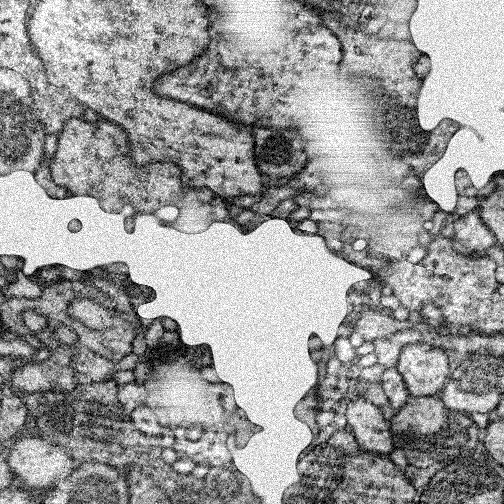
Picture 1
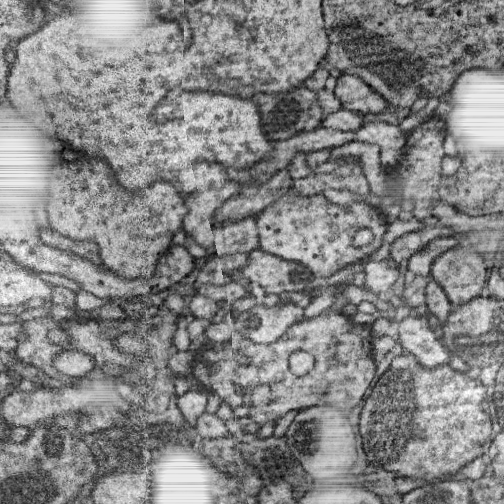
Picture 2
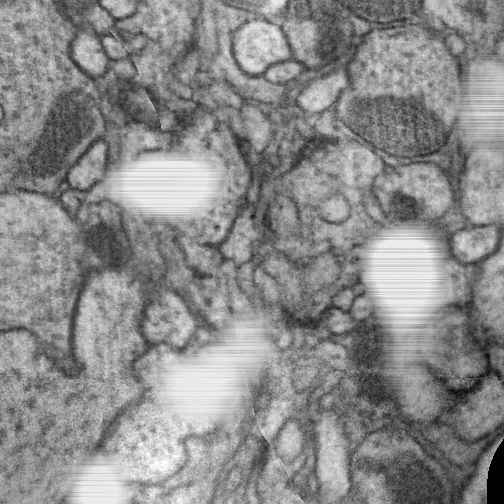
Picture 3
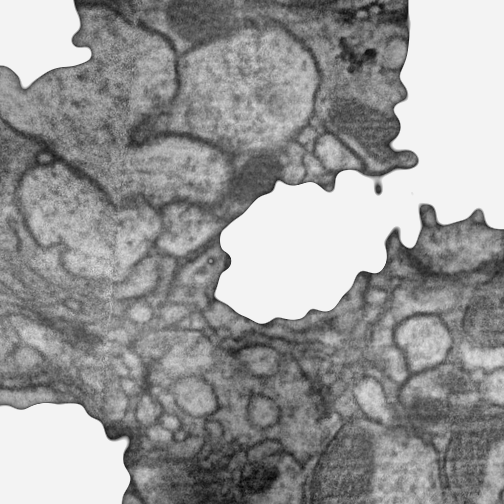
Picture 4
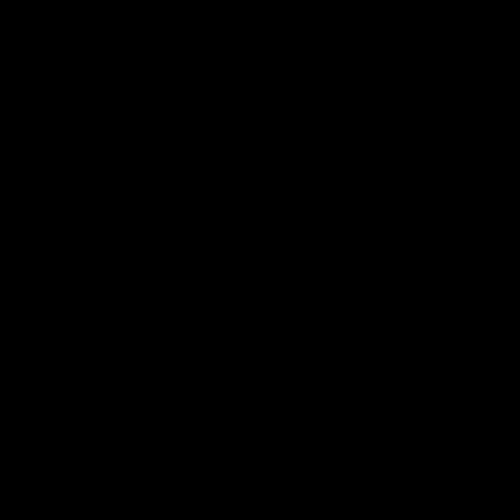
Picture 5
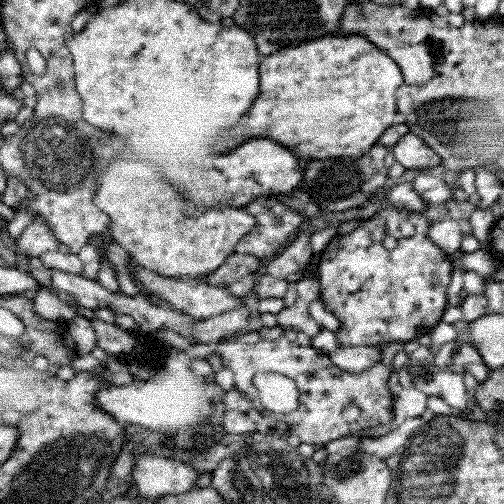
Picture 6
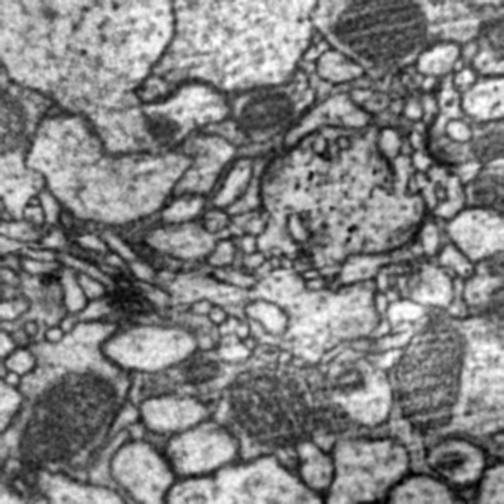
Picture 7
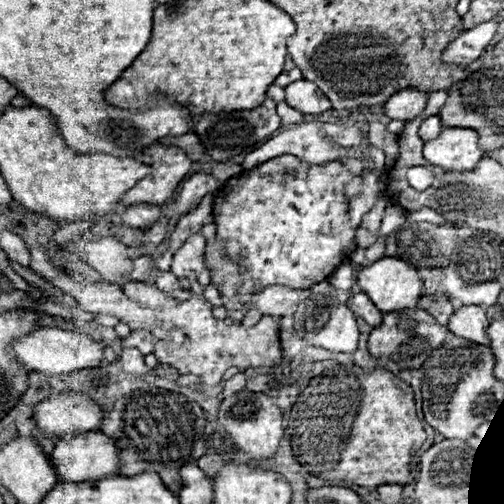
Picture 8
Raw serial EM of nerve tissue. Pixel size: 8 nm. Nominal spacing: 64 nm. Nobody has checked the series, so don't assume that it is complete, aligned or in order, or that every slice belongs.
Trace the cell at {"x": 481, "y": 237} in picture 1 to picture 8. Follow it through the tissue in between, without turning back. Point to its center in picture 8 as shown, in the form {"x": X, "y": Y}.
{"x": 457, "y": 148}

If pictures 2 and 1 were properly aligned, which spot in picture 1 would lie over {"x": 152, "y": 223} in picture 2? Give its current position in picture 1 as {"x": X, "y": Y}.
{"x": 149, "y": 204}

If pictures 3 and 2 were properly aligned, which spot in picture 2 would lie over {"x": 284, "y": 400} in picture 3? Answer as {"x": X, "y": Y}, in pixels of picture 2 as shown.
{"x": 111, "y": 352}

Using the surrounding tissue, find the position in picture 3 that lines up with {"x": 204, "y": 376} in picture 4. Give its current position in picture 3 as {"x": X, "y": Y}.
{"x": 299, "y": 265}

